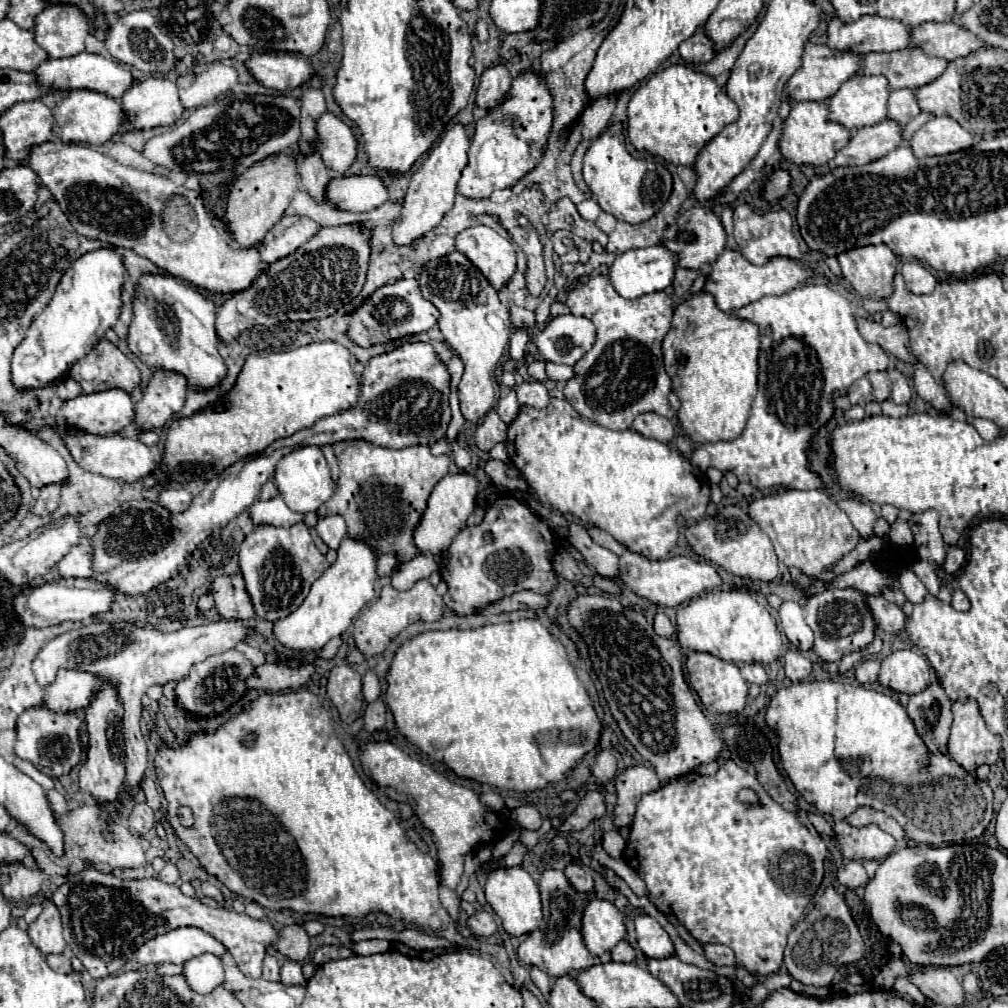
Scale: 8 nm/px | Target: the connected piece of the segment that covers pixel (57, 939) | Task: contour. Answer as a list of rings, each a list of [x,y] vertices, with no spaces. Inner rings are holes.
[[[52,900],[44,902],[42,914],[28,926],[28,934],[42,954],[60,954],[64,950],[66,942],[62,938],[62,918]]]

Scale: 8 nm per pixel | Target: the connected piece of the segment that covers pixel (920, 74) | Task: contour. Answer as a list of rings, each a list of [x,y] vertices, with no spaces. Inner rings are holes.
[[[908,46],[896,52],[870,52],[862,58],[862,74],[880,74],[888,80],[890,90],[920,88],[936,80],[946,70],[946,60],[928,58],[922,50]]]

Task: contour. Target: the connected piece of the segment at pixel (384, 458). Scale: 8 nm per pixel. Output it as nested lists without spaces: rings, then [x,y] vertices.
[[[366,440],[336,442],[334,444],[334,454],[336,454],[338,466],[340,466],[338,486],[336,486],[336,492],[330,498],[330,502],[320,506],[318,516],[320,518],[332,516],[332,514],[342,516],[346,520],[348,536],[352,540],[358,540],[358,542],[364,542],[366,546],[370,546],[376,552],[376,556],[394,554],[398,562],[408,562],[414,556],[420,556],[422,552],[414,544],[414,530],[418,528],[418,524],[422,520],[422,514],[426,510],[426,502],[430,498],[432,488],[436,486],[436,482],[440,478],[444,478],[450,472],[452,458],[448,454],[434,456],[430,452],[430,446],[422,446],[422,444],[392,450],[392,448],[384,448],[384,446],[374,446]]]

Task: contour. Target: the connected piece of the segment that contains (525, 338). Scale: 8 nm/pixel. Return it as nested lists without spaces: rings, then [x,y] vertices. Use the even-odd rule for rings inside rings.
[[[524,328],[516,330],[516,332],[512,334],[512,338],[510,338],[510,356],[512,356],[514,360],[520,360],[520,358],[524,356],[524,348],[526,348],[528,342],[530,342],[528,330],[524,330]]]

